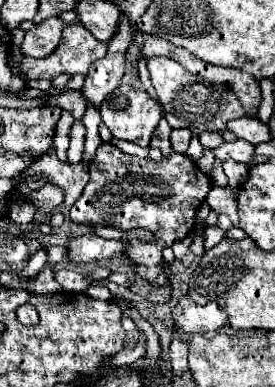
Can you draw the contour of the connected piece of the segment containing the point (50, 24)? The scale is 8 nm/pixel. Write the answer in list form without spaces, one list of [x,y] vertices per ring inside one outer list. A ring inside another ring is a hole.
[[[50,17],[40,25],[34,25],[22,41],[22,53],[30,57],[50,55],[58,47],[64,27],[66,23],[60,17]]]

